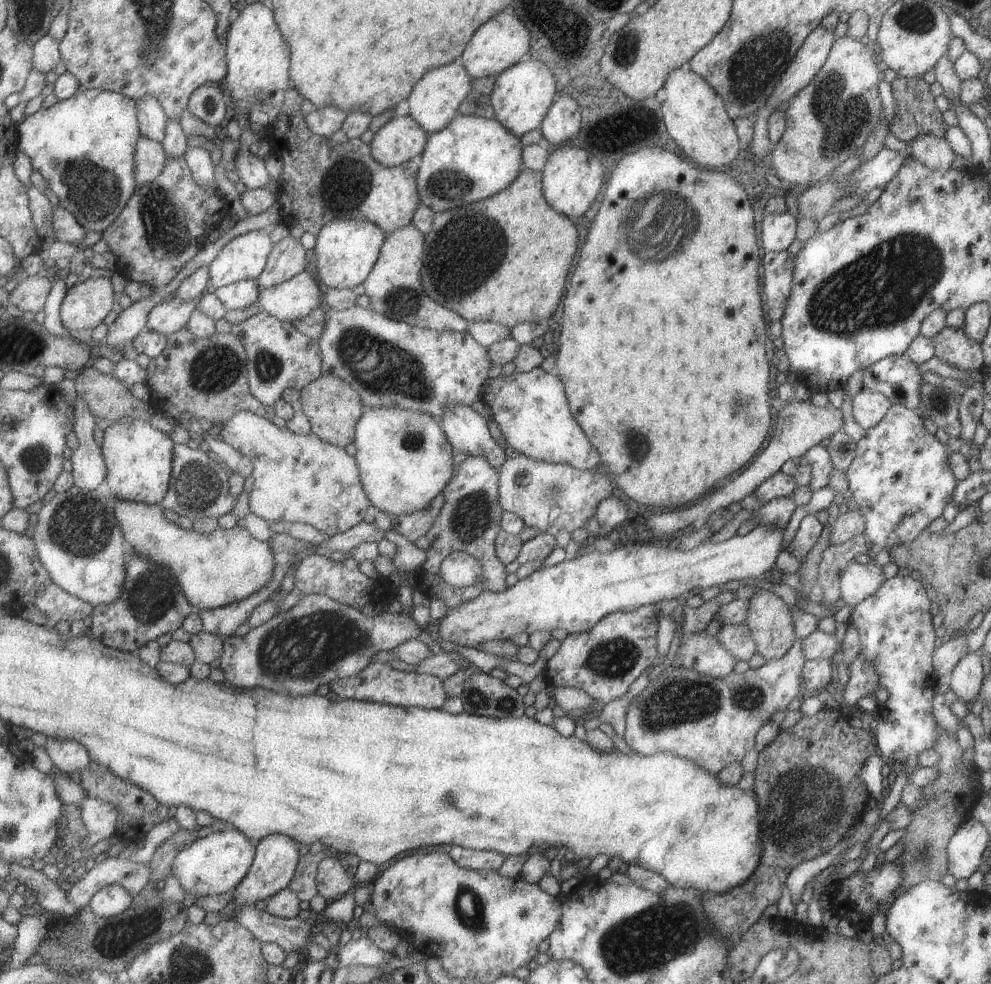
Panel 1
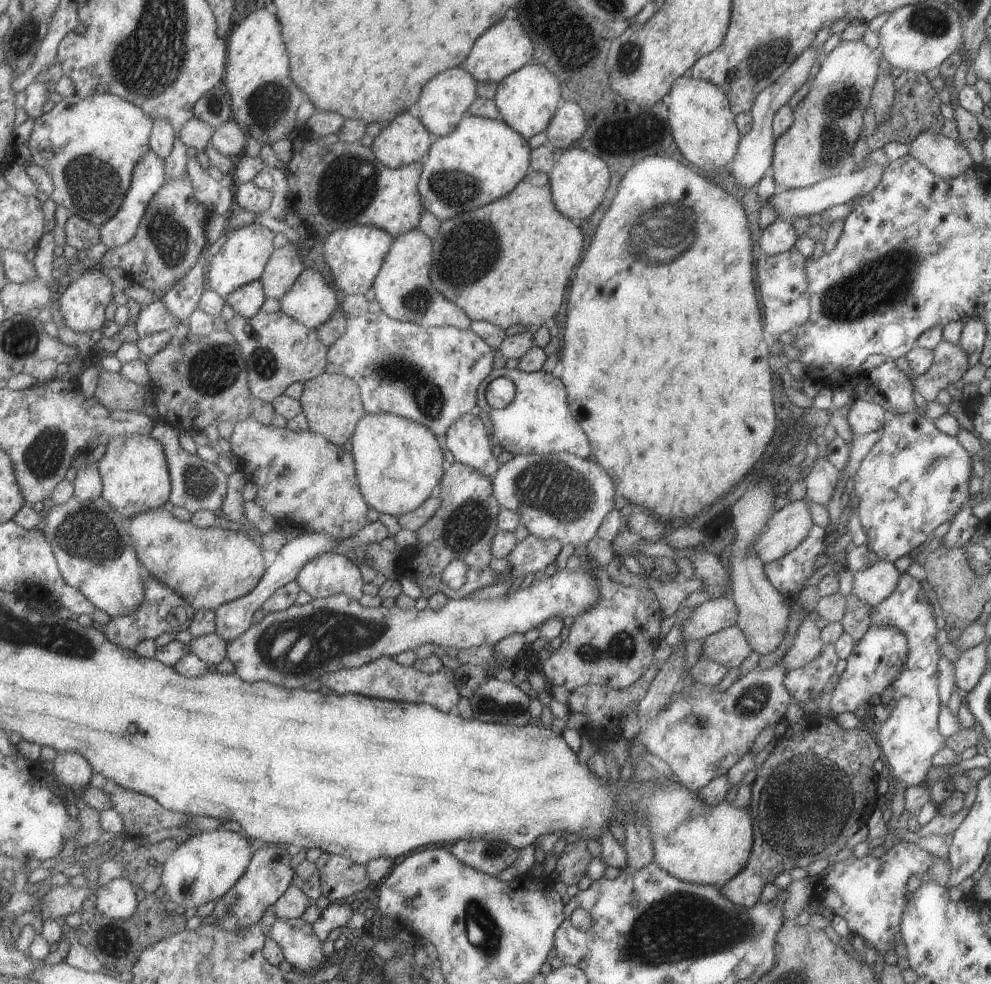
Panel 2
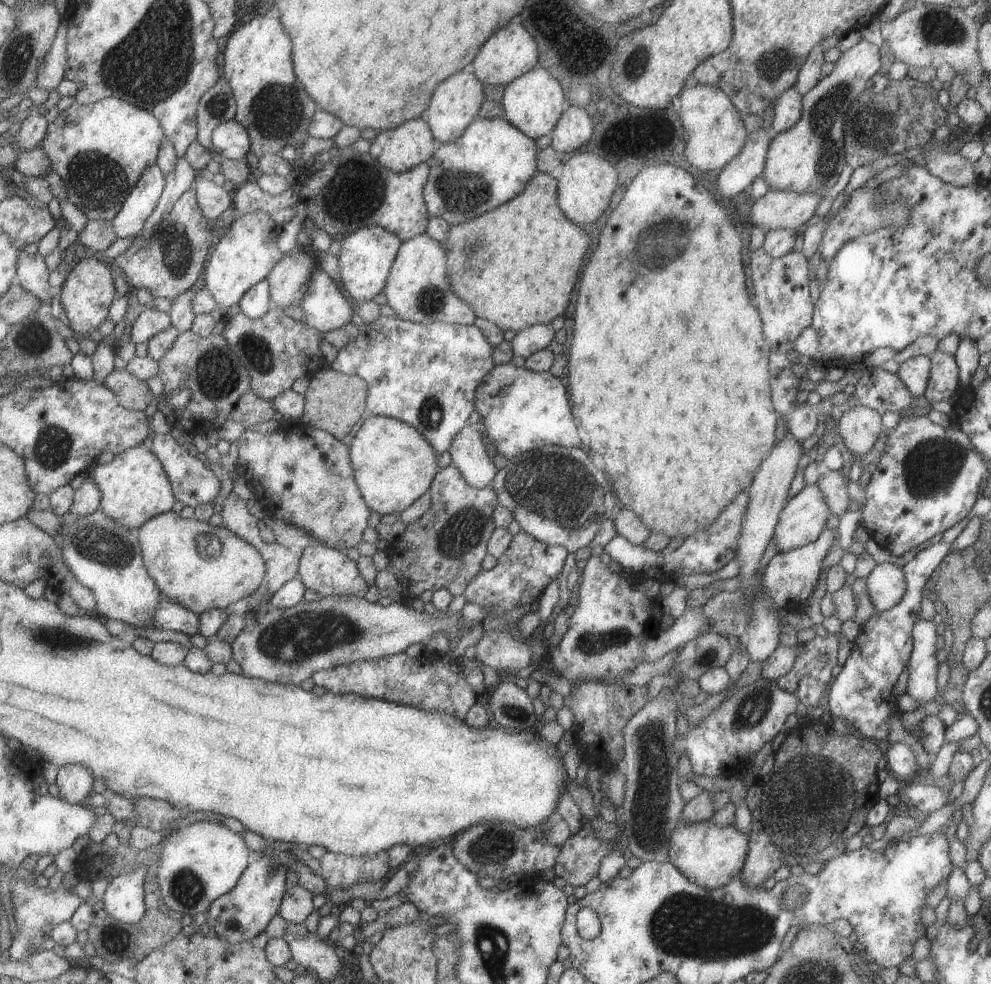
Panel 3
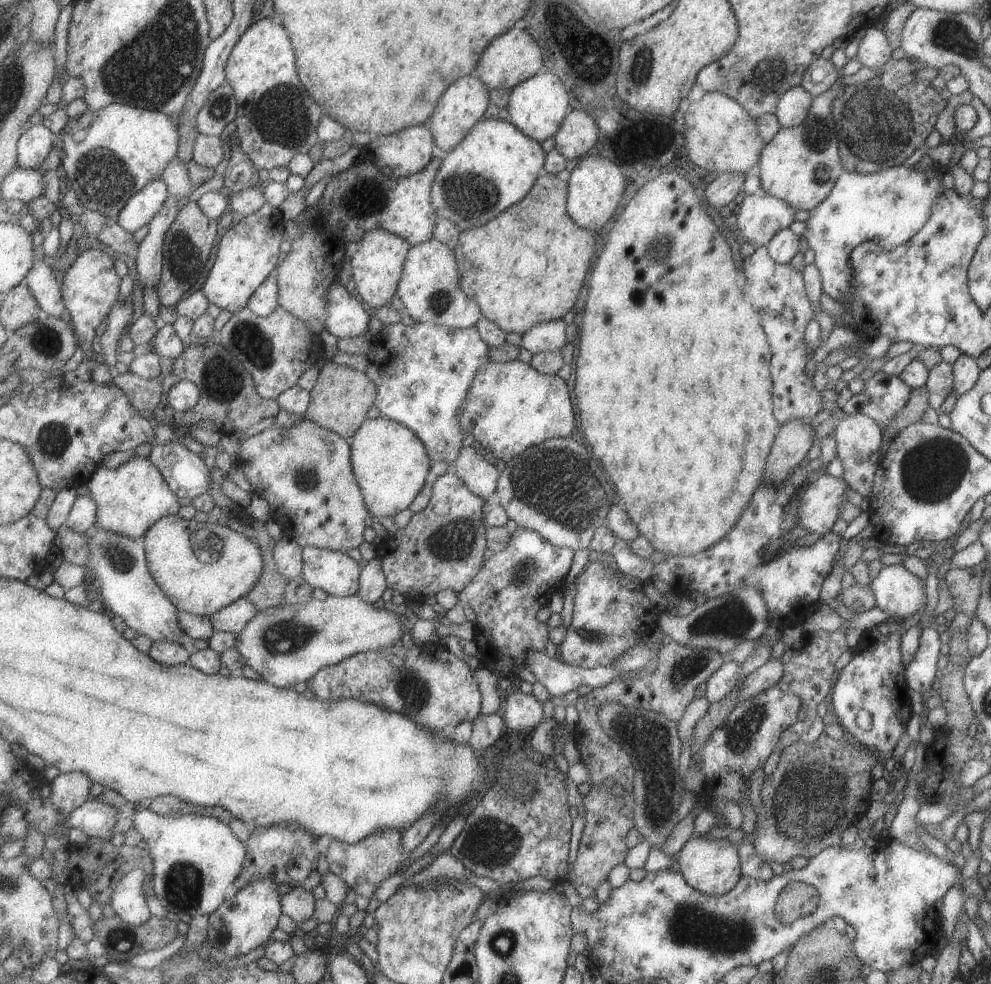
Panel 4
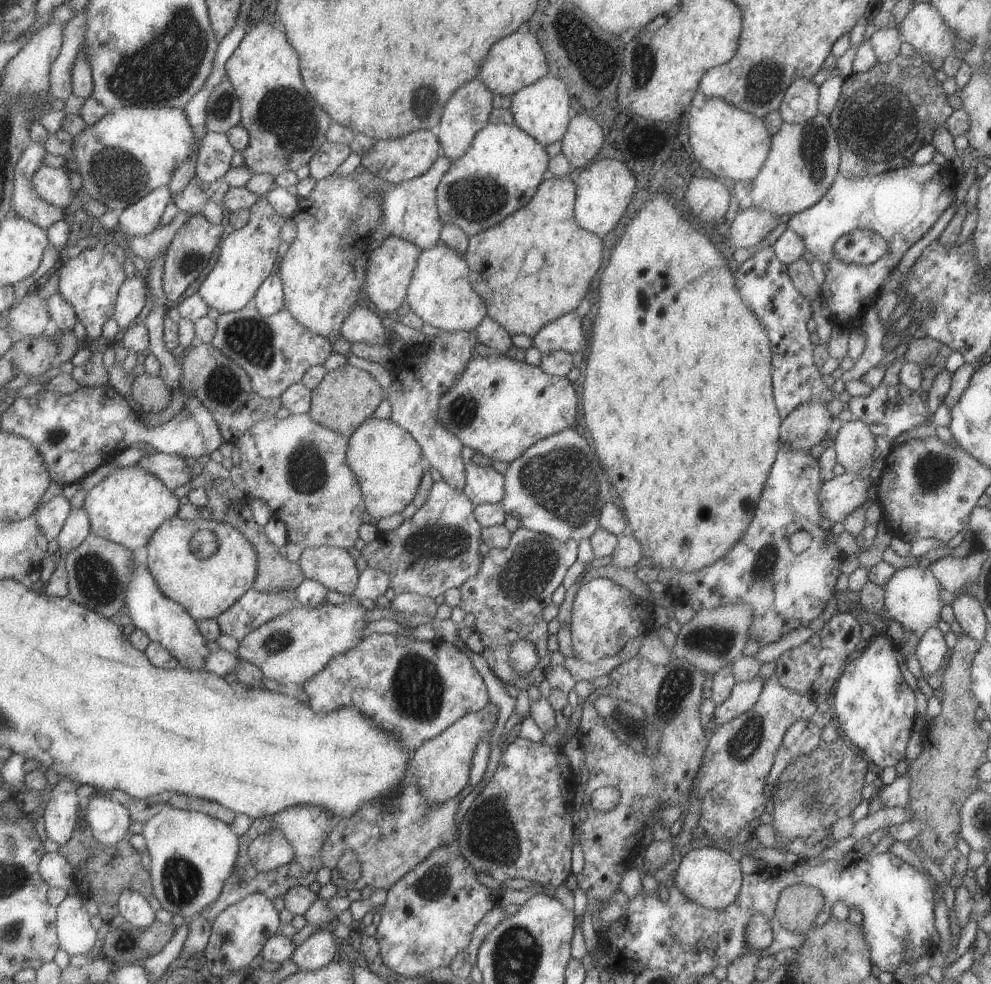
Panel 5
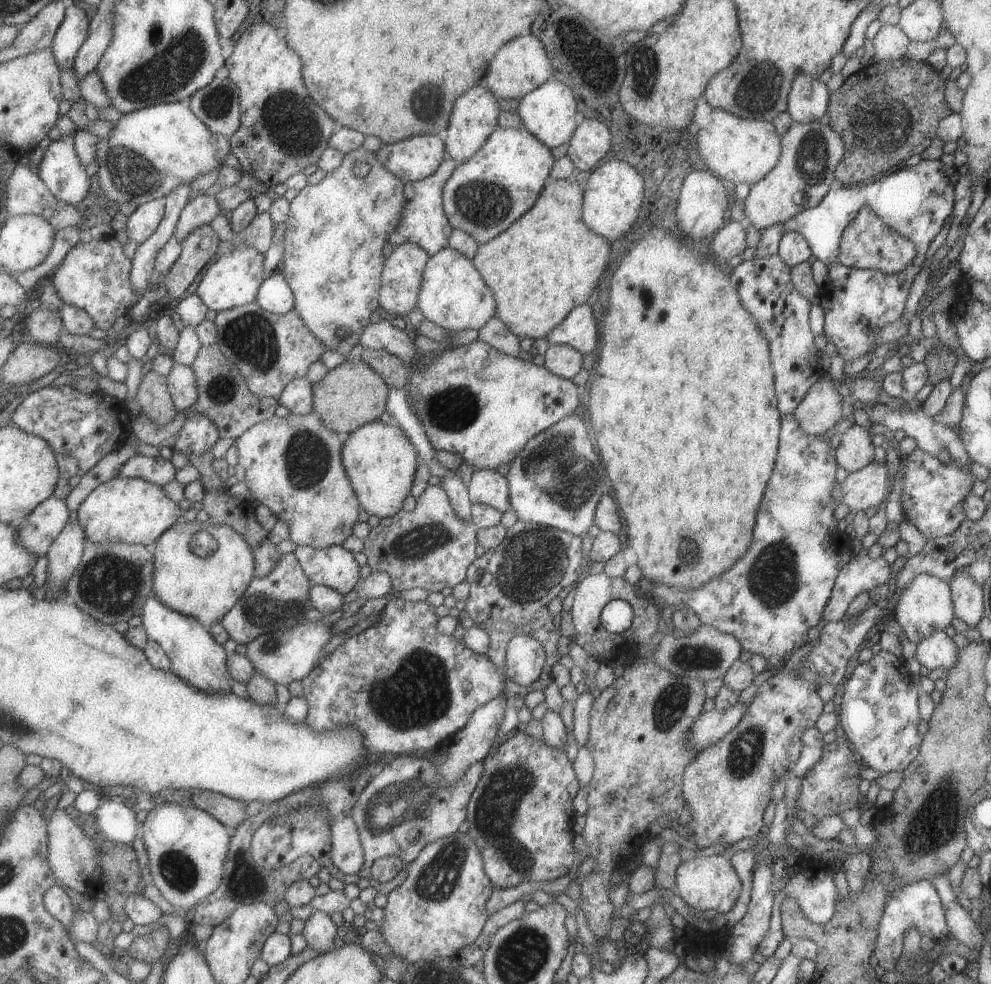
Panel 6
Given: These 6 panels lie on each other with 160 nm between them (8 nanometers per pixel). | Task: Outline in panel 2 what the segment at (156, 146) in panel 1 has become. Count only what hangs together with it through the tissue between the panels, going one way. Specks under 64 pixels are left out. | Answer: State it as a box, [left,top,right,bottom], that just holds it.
[101,150,166,250]

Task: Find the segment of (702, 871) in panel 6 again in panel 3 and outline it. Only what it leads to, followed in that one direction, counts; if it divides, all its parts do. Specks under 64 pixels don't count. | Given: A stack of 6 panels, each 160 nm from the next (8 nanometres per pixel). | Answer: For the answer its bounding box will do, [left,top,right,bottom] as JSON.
[667,815,748,888]

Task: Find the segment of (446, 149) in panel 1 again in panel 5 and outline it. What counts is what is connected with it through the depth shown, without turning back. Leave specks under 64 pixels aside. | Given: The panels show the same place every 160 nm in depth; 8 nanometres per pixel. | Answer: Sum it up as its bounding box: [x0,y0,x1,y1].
[437,123,548,236]

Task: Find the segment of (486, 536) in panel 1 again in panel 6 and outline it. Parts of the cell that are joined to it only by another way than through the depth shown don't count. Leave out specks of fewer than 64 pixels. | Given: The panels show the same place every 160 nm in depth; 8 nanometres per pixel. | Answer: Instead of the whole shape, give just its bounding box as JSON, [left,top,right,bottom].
[363,485,476,594]

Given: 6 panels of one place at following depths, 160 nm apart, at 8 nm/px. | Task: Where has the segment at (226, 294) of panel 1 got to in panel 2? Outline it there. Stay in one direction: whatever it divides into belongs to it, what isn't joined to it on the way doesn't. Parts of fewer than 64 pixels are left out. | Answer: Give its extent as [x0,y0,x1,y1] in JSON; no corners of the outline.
[227,281,267,318]

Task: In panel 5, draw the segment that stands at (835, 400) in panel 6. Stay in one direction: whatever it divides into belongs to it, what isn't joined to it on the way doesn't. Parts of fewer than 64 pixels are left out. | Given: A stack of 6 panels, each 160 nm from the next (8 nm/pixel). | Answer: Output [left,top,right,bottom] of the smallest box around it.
[779,399,833,451]

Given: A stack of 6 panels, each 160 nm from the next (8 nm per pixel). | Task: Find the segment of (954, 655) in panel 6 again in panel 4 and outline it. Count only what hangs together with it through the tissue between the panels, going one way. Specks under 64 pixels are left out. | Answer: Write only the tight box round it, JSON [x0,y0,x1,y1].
[904,627,945,700]

